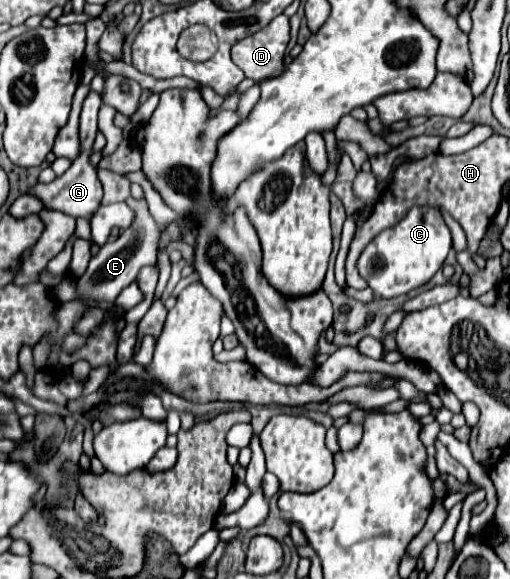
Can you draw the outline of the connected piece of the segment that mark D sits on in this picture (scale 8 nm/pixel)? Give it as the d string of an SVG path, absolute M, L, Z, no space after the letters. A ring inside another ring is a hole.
M275 17L265 29L241 39L233 51L233 63L241 67L245 77L263 81L279 77L285 71L285 49L289 43L289 17Z

